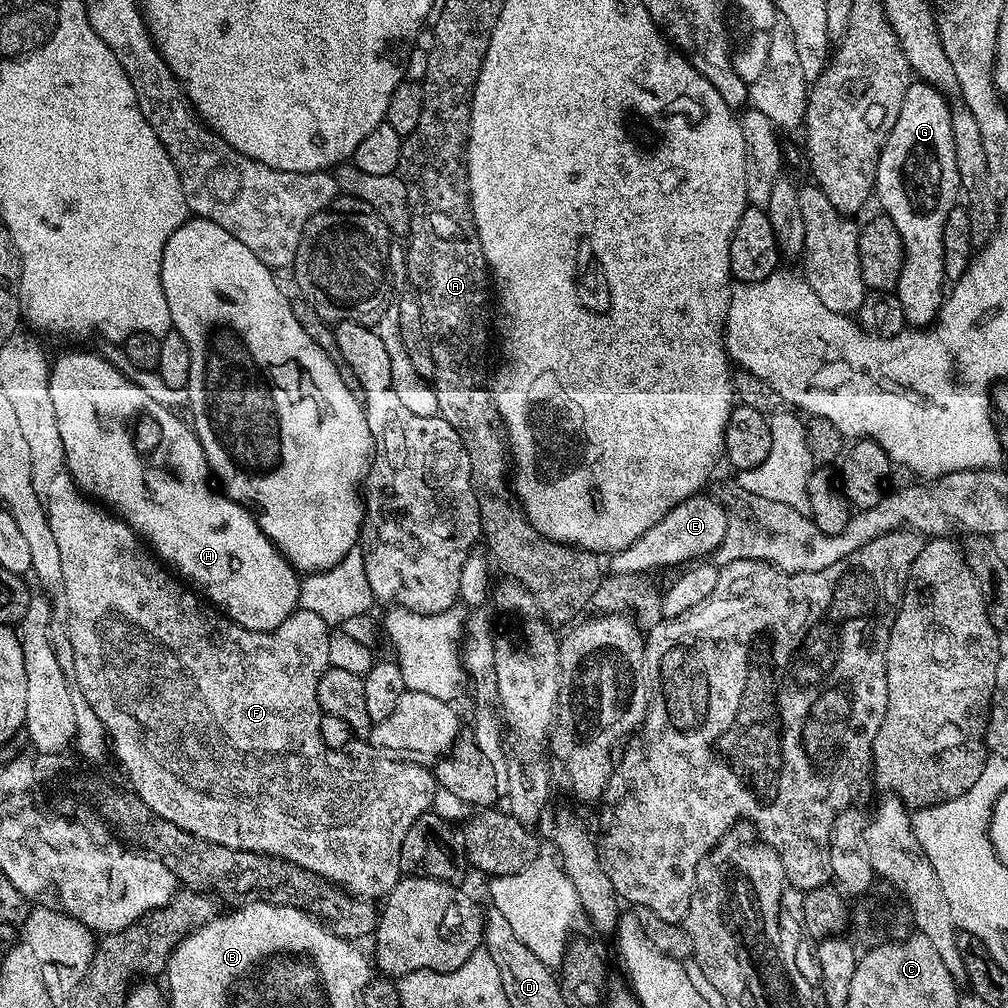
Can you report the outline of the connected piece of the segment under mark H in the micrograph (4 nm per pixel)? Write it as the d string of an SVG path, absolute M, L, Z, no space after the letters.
M64 352L57 360L53 359L51 361L50 367L49 392L51 401L54 402L58 433L61 434L62 446L65 450L66 471L72 477L73 482L80 487L81 492L111 510L121 520L125 520L136 531L137 536L148 545L149 549L165 565L171 566L185 581L195 585L219 611L223 612L229 620L233 620L238 626L242 626L246 630L273 632L290 613L296 611L299 605L301 577L296 569L292 567L292 563L276 549L275 544L272 544L270 538L260 529L255 516L238 502L234 502L224 495L223 491L214 487L213 481L210 479L206 454L202 450L199 438L196 437L195 431L185 421L184 425L175 416L177 413L171 407L161 404L159 399L155 395L151 396L142 385L127 380L106 357L95 356L92 352Z

